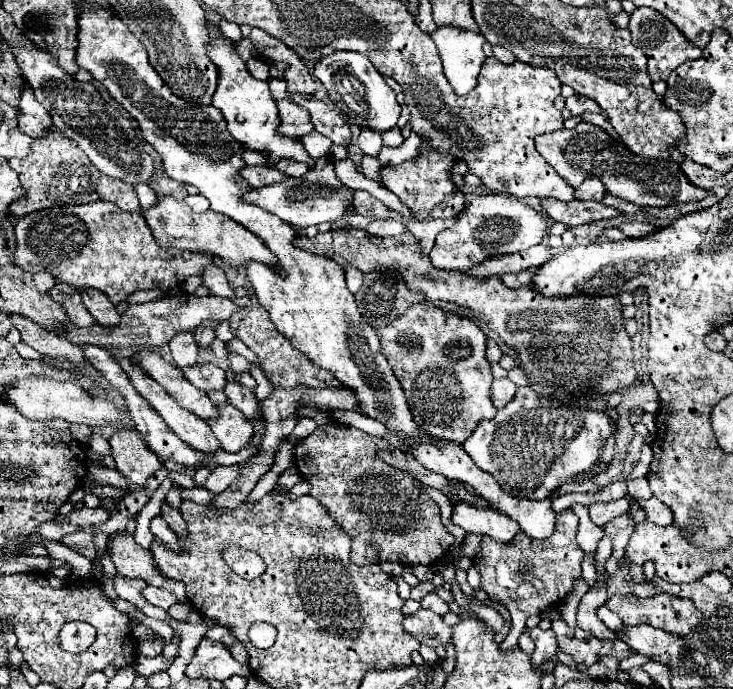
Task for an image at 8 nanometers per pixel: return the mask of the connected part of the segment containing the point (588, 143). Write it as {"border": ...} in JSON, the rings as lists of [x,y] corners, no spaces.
{"border":[[[584,123],[584,131],[580,127],[574,129],[558,129],[552,133],[538,135],[536,139],[538,153],[570,183],[574,189],[588,177],[598,177],[606,189],[606,193],[622,197],[636,205],[652,205],[652,207],[666,207],[676,205],[680,201],[700,201],[708,193],[702,187],[690,183],[680,169],[680,165],[672,159],[644,159],[632,153],[624,143],[612,139],[606,129]]]}

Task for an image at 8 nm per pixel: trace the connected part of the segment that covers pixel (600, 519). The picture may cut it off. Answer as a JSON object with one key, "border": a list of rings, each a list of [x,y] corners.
{"border":[[[620,497],[616,501],[608,501],[608,503],[592,503],[588,505],[588,511],[590,511],[590,519],[596,523],[596,525],[604,525],[608,523],[610,519],[622,515],[622,513],[628,513],[630,509],[630,501],[626,497]]]}

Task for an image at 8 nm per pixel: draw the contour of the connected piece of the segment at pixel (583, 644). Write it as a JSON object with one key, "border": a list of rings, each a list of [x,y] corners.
{"border":[[[556,617],[552,621],[552,631],[556,633],[558,647],[576,659],[580,671],[586,671],[592,663],[596,663],[602,641],[596,639],[590,631],[584,631],[580,627],[570,627],[562,617]]]}

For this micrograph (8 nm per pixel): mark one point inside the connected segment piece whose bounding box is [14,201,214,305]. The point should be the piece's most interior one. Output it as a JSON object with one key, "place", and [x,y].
{"place":[95,245]}

